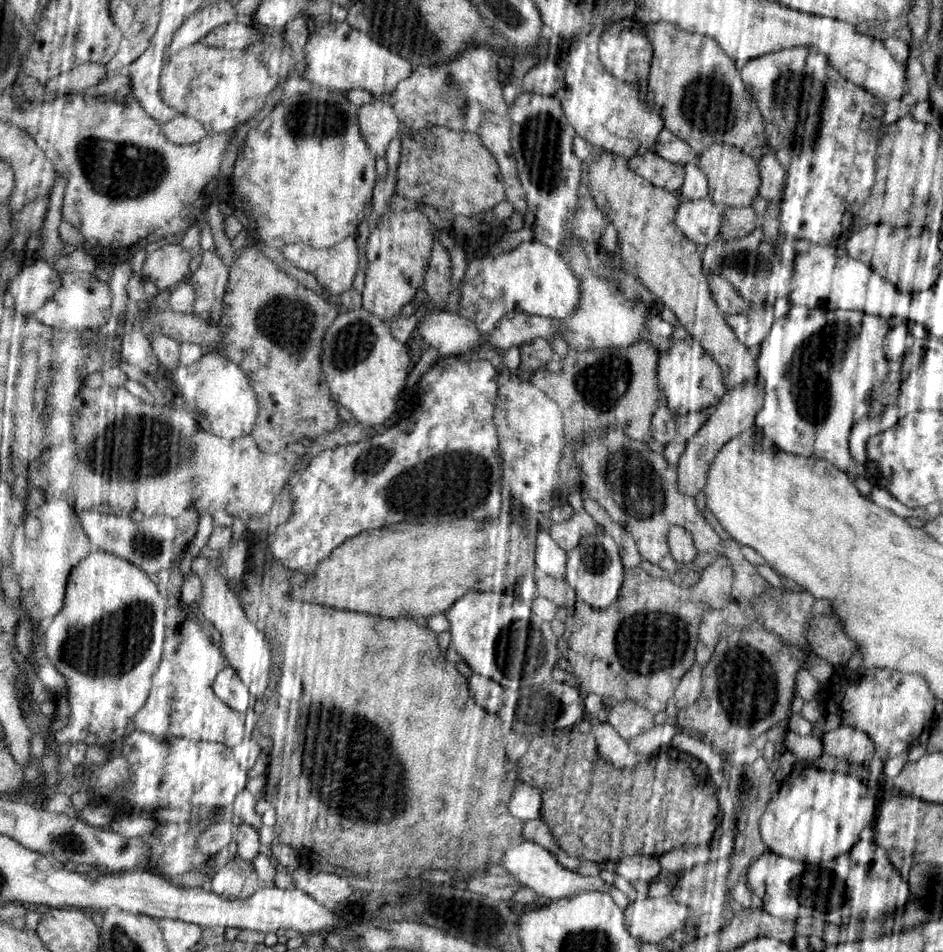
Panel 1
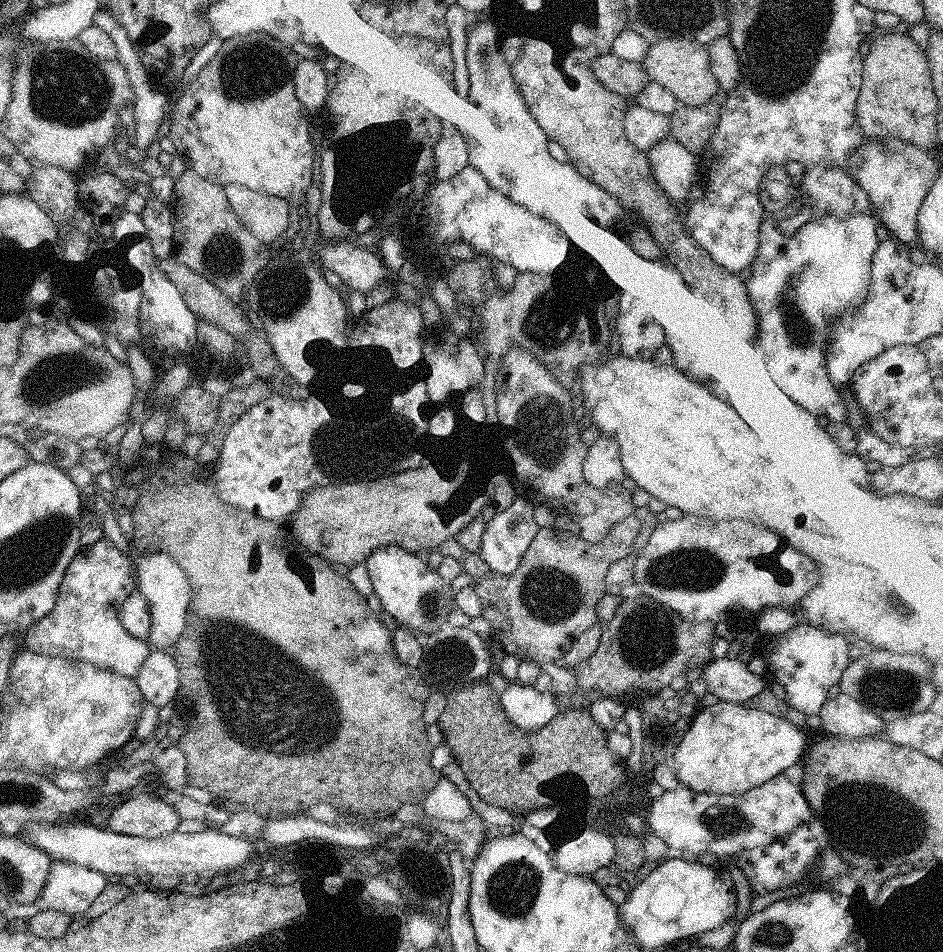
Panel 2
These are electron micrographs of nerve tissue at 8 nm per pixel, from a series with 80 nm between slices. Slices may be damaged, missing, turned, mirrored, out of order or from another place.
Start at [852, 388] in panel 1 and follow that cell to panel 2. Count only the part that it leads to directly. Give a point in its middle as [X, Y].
[803, 282]

